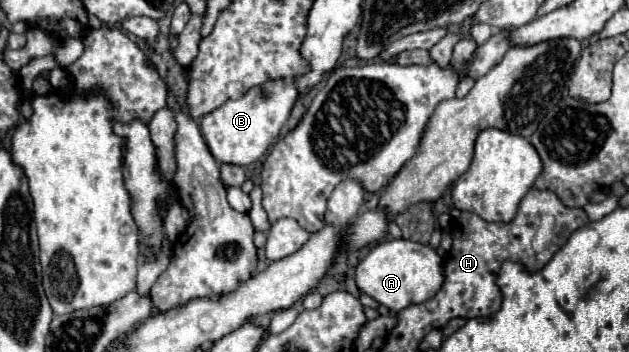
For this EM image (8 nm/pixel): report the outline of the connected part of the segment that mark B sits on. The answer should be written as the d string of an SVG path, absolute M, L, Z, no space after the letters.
M270 80L264 86L252 88L238 100L228 100L214 112L206 114L200 122L202 136L220 164L236 164L236 166L250 166L258 162L266 152L268 146L280 134L280 128L290 116L290 110L296 102L298 94L292 82L286 80Z

